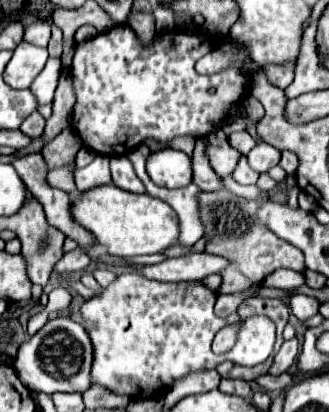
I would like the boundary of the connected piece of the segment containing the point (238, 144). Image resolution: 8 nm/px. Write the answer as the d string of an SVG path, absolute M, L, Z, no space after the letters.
M246 130L233 132L228 136L228 142L231 146L234 146L234 148L238 148L242 154L248 154L256 145L256 141Z

